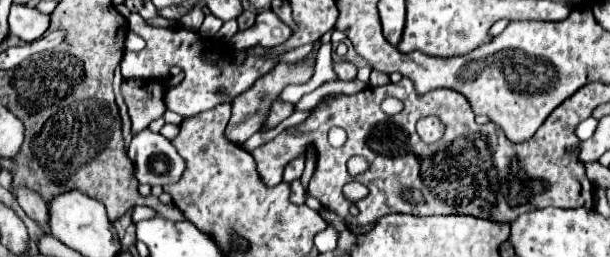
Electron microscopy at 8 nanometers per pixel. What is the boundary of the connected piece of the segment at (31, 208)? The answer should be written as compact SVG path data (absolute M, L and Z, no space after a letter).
M19 188L17 190L17 202L31 220L35 220L37 224L49 224L49 208L45 206L43 198L37 192Z

